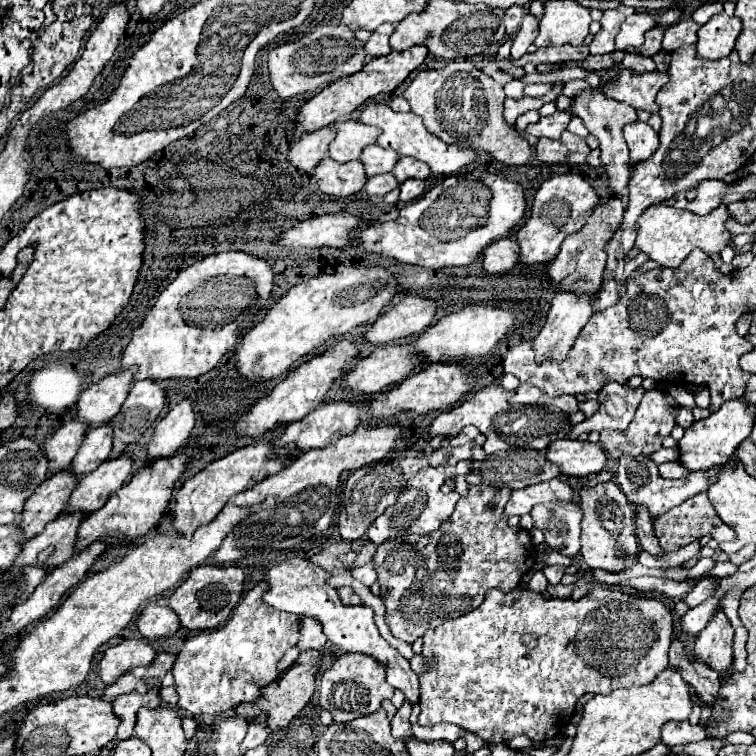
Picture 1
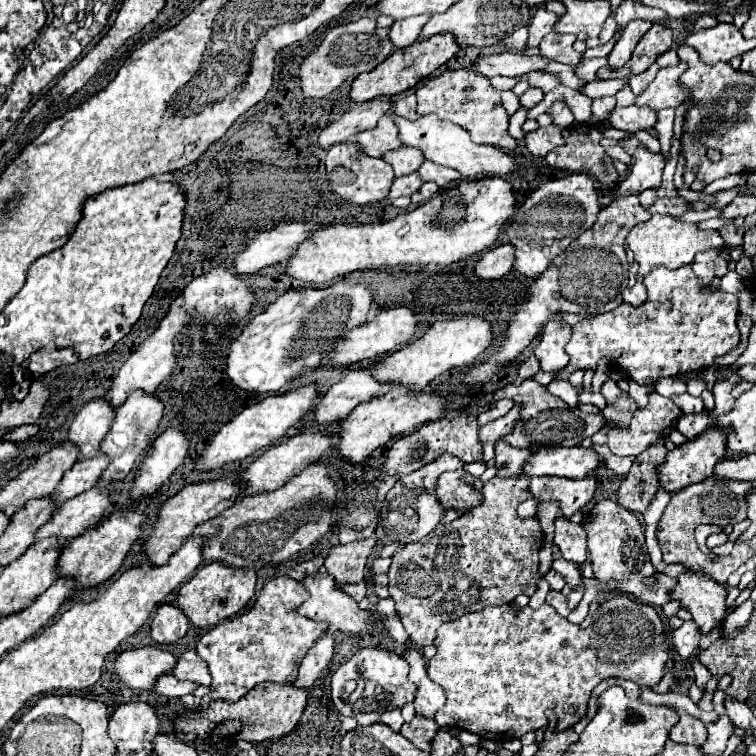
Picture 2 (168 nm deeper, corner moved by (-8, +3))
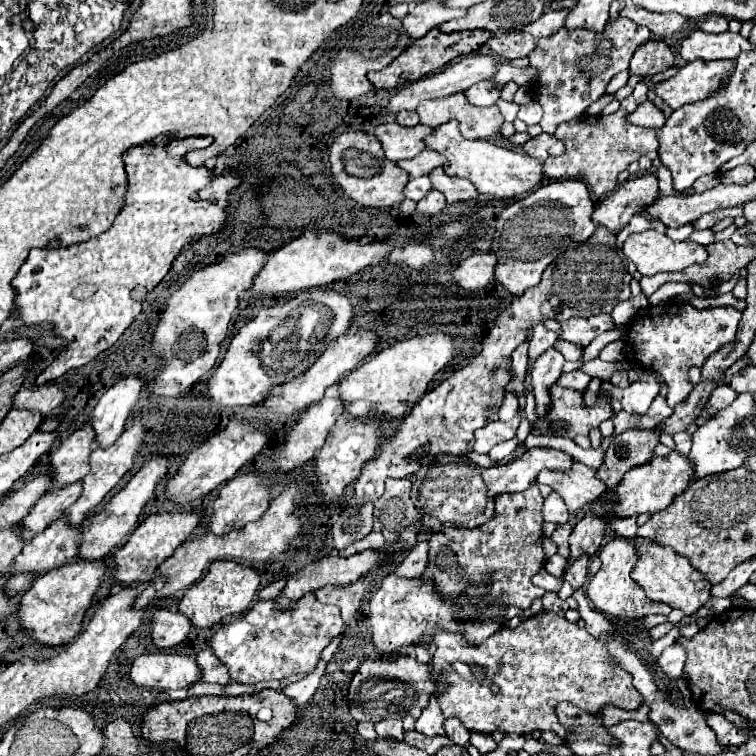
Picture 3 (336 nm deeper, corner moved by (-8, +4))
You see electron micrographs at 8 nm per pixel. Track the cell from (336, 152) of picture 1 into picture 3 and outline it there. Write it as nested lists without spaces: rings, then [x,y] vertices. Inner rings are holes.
[[[390,122],[376,126],[374,134],[382,142],[386,158],[396,162],[396,160],[408,160],[426,150],[428,146],[424,144],[424,138],[430,136],[432,130],[422,124],[418,124],[416,128],[404,128],[396,122]]]

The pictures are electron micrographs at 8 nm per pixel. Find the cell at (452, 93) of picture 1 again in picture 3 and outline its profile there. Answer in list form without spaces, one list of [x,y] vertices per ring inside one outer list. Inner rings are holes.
[[[464,94],[424,100],[416,108],[416,112],[420,116],[420,124],[438,128],[440,124],[456,120],[460,134],[464,138],[480,138],[480,140],[490,140],[498,136],[500,124],[504,122],[496,106],[490,108],[470,106]]]

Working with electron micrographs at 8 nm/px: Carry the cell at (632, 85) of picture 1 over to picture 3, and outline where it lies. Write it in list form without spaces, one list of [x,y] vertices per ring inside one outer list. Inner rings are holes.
[[[736,60],[688,62],[670,80],[656,84],[656,94],[664,98],[672,110],[678,110],[684,104],[708,98],[714,90],[720,88],[722,80],[734,72],[734,66]]]

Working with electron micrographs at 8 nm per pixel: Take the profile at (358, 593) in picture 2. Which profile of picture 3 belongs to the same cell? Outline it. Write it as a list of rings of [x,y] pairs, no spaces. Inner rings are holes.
[[[358,580],[354,584],[348,584],[348,586],[324,586],[320,590],[314,592],[316,600],[324,602],[324,604],[336,604],[340,606],[342,610],[342,620],[344,622],[350,622],[354,618],[354,614],[358,612],[360,604],[362,604],[362,598],[366,594],[366,588],[364,588],[364,580]]]

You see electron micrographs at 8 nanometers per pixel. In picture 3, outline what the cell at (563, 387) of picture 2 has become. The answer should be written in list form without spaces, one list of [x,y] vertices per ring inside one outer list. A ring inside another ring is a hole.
[[[574,370],[574,372],[570,372],[570,374],[564,374],[564,376],[558,380],[560,386],[564,386],[564,388],[574,388],[574,390],[584,390],[584,388],[588,386],[588,382],[590,382],[590,376],[584,374],[584,372],[580,372],[580,370]]]

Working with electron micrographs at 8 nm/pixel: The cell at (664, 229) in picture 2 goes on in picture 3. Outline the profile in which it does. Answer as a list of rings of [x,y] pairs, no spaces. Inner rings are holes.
[[[656,230],[630,234],[622,250],[626,258],[636,264],[636,270],[642,276],[654,276],[658,272],[672,272],[692,264],[704,264],[708,256],[704,246],[690,240],[674,242]]]

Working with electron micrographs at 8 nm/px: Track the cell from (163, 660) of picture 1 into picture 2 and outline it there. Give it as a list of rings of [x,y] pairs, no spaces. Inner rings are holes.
[[[186,651],[178,657],[178,665],[176,669],[172,669],[172,673],[176,679],[188,679],[200,685],[210,685],[210,673],[204,661],[200,661],[200,657],[194,651]]]

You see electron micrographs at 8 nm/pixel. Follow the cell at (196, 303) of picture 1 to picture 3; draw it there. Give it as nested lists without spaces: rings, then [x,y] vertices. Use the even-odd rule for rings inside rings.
[[[138,376],[124,378],[116,382],[96,404],[90,416],[90,426],[96,434],[96,444],[100,448],[112,446],[116,438],[124,432],[124,424],[140,396],[144,382]]]

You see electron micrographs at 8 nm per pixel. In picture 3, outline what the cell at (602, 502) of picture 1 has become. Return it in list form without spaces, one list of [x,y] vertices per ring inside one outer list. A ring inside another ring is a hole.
[[[614,538],[610,544],[606,544],[600,550],[598,556],[602,560],[602,568],[598,570],[596,576],[588,580],[588,586],[586,586],[586,596],[590,598],[596,610],[614,618],[622,618],[624,622],[636,622],[648,614],[670,614],[668,604],[648,600],[648,596],[640,592],[640,586],[630,578],[630,572],[636,564],[636,552],[624,538]]]

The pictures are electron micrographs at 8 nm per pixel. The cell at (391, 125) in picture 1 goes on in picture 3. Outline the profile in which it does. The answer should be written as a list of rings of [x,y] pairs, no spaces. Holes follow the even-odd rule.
[[[448,122],[438,130],[434,130],[434,134],[426,138],[426,144],[446,158],[448,164],[444,166],[444,172],[448,172],[448,176],[470,180],[478,188],[478,192],[484,196],[492,196],[498,200],[514,198],[534,190],[544,180],[544,170],[540,160],[528,154],[518,154],[506,148],[500,148],[488,140],[468,140],[458,132],[456,122]]]

